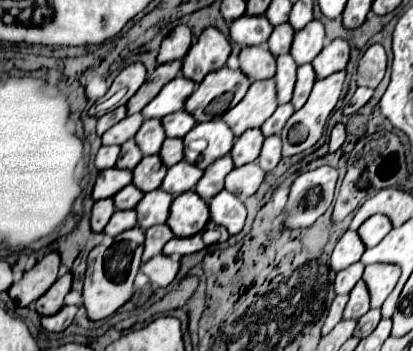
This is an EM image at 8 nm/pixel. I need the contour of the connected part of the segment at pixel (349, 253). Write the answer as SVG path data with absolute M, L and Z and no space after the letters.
M346 231L340 241L336 243L334 251L332 251L332 259L330 259L330 267L334 271L342 271L348 265L356 263L360 259L360 255L364 253L364 243L360 241L356 231Z

